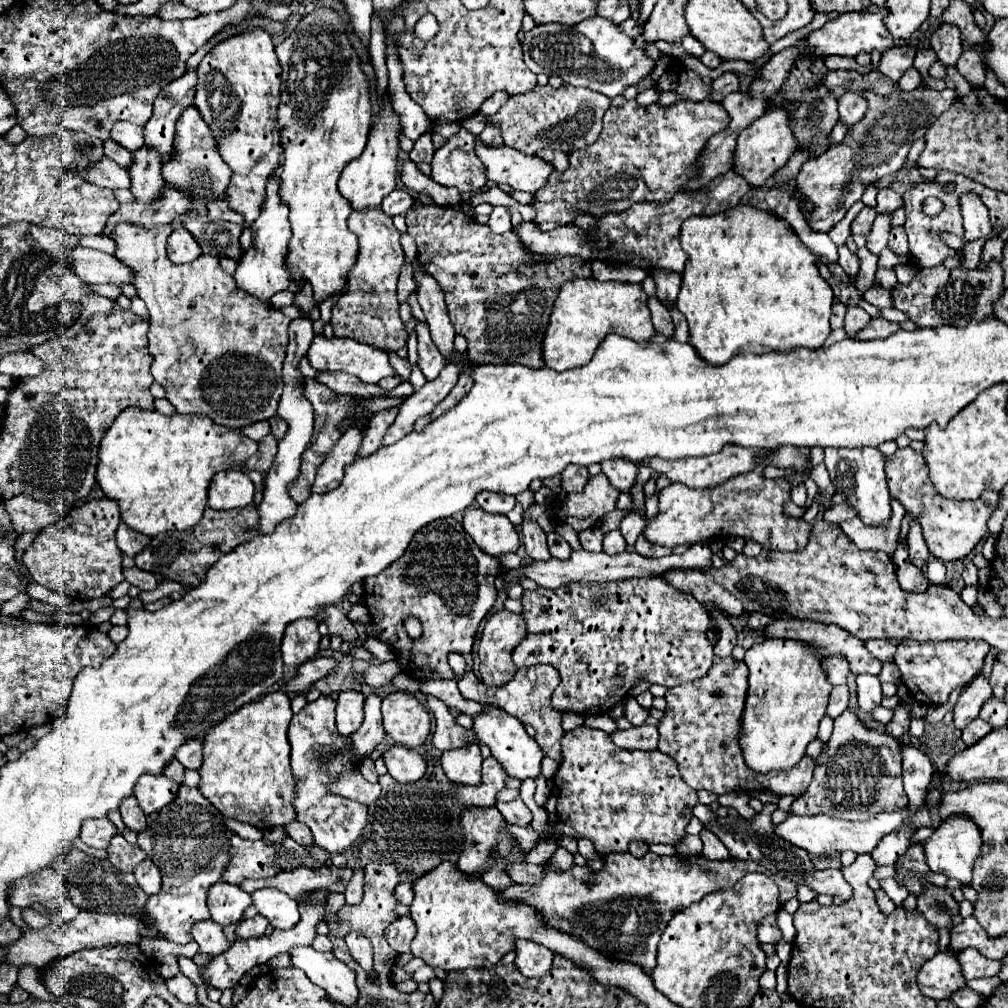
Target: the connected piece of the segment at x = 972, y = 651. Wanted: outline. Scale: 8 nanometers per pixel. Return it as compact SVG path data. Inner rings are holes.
M905 640L897 646L893 662L901 672L903 684L909 688L911 696L927 706L939 706L949 700L949 694L963 686L971 676L981 672L983 660L989 652L989 644L975 640L947 640L947 642L927 642L919 644L913 640Z

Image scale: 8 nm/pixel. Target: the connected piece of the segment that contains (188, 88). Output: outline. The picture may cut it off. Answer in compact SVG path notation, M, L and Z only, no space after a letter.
M195 72L183 74L179 80L167 84L153 106L153 116L143 126L145 148L159 152L163 158L171 152L171 140L175 134L175 120L183 108L193 104L195 96Z

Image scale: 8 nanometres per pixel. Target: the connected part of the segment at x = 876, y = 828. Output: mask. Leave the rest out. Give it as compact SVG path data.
M907 810L891 812L891 814L879 814L877 818L871 818L869 822L847 822L847 820L837 820L829 816L795 816L787 814L787 818L775 826L775 834L783 838L785 842L807 850L811 856L835 856L845 850L851 850L855 854L871 852L875 844L895 828L899 828L907 818Z

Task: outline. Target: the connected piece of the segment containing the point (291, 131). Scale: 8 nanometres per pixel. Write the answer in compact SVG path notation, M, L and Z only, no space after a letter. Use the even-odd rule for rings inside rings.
M317 6L313 12L305 14L297 28L277 46L281 72L281 104L279 104L279 132L285 150L285 162L279 172L281 178L281 198L289 206L291 222L291 242L287 254L287 270L295 282L307 280L313 286L313 298L319 304L327 296L339 292L345 286L345 278L355 264L357 256L357 236L347 228L347 216L351 214L351 202L339 194L337 178L345 164L361 156L369 126L371 126L371 100L369 100L369 78L361 70L361 60L345 32L339 12L327 6ZM303 64L305 76L313 76L313 90L299 90L299 66Z

